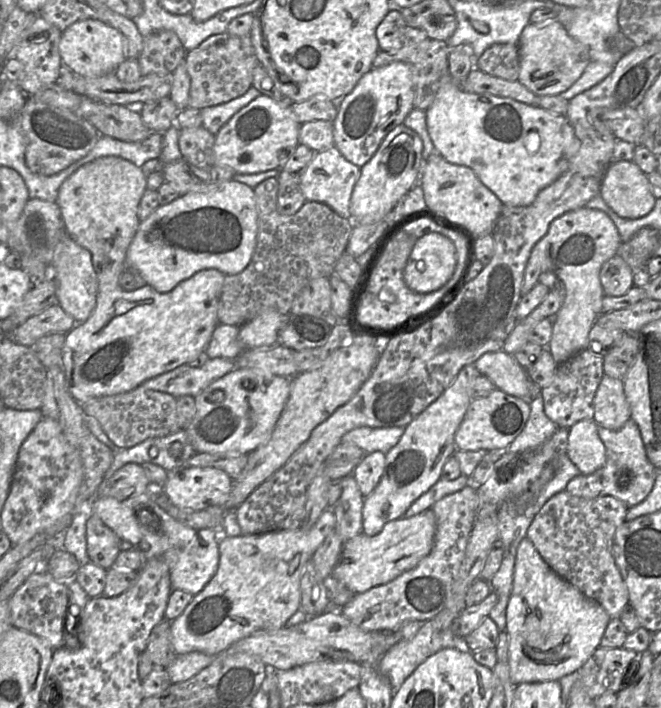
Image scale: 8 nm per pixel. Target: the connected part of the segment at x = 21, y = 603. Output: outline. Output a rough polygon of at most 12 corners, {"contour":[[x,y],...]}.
{"contour":[[35,571],[8,600],[12,624],[65,646],[66,580]]}

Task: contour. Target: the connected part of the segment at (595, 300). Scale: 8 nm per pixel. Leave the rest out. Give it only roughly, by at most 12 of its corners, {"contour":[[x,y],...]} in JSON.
{"contour":[[585,206],[533,247],[521,296],[553,272],[566,296],[547,346],[558,365],[587,349],[600,270],[621,243]]}

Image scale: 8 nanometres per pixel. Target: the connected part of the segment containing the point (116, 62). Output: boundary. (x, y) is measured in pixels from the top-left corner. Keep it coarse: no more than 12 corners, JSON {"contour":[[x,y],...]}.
{"contour":[[95,19],[63,31],[64,66],[87,77],[127,59],[121,32]]}

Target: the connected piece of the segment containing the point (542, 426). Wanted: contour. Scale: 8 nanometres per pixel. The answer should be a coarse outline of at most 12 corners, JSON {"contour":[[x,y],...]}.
{"contour":[[542,396],[530,401],[522,432],[508,446],[524,452],[548,440],[558,426],[544,412]]}

